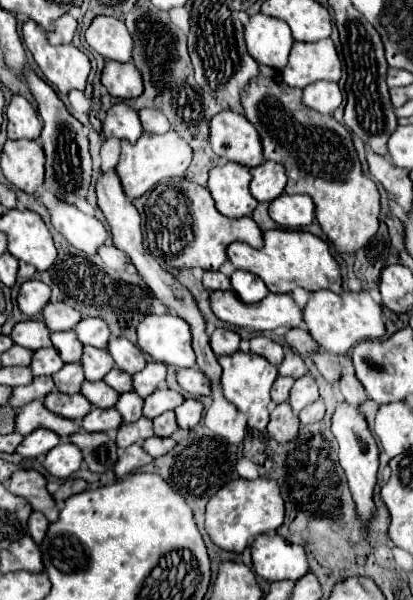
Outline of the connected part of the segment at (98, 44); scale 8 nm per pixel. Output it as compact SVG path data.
M111 16L93 18L91 26L85 32L87 44L99 52L105 60L129 62L133 50L133 38L125 24Z

